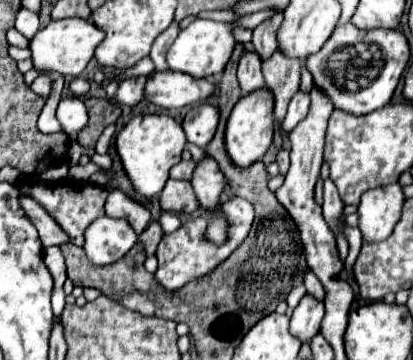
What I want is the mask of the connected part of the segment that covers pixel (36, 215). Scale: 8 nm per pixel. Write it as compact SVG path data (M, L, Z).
M30 196L20 198L20 204L22 204L24 212L28 214L28 218L32 220L32 224L38 228L38 234L40 234L40 240L42 240L44 248L62 246L62 244L70 242L68 234L56 224L56 220L52 220L52 216L48 216L48 212L44 212L42 204L32 200Z

